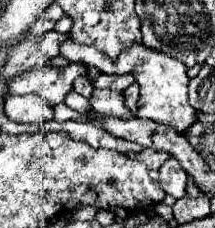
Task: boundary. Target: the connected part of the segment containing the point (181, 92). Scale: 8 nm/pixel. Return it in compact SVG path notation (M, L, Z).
M67 39L61 47L61 57L69 59L69 61L83 61L91 67L97 67L101 73L107 73L107 75L131 73L135 77L135 81L141 85L141 97L139 97L141 109L139 109L137 117L147 117L157 123L173 125L179 133L183 133L189 125L193 125L197 121L195 109L189 105L189 97L187 97L187 85L189 85L187 67L183 63L179 63L179 59L171 59L171 55L163 55L161 51L151 51L151 47L145 47L143 43L131 43L131 47L127 47L127 51L121 51L119 57L115 61L111 61L105 55L99 55L99 51L95 51L95 47L79 45L79 43Z

